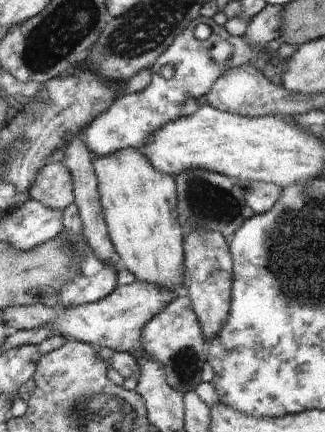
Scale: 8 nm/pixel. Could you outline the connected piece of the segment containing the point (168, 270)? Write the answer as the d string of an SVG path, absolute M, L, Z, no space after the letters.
M133 147L93 157L92 165L103 218L119 255L120 266L133 273L139 282L174 290L178 295L185 294L184 235L177 219L174 178L158 171L139 149Z

